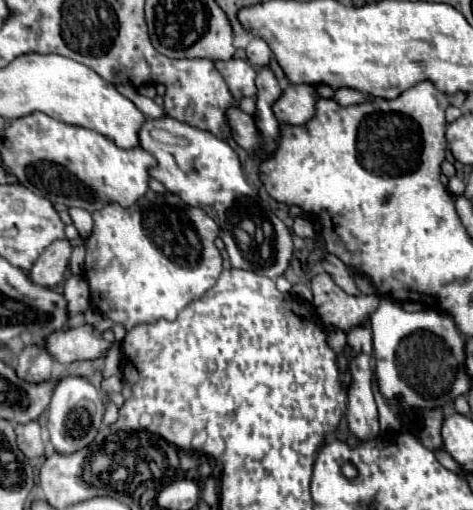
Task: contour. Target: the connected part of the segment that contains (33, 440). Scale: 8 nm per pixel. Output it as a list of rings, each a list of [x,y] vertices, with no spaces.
[[[36,421],[16,425],[16,435],[18,435],[18,447],[26,457],[30,457],[30,459],[42,457],[44,439],[42,439],[42,429]]]

